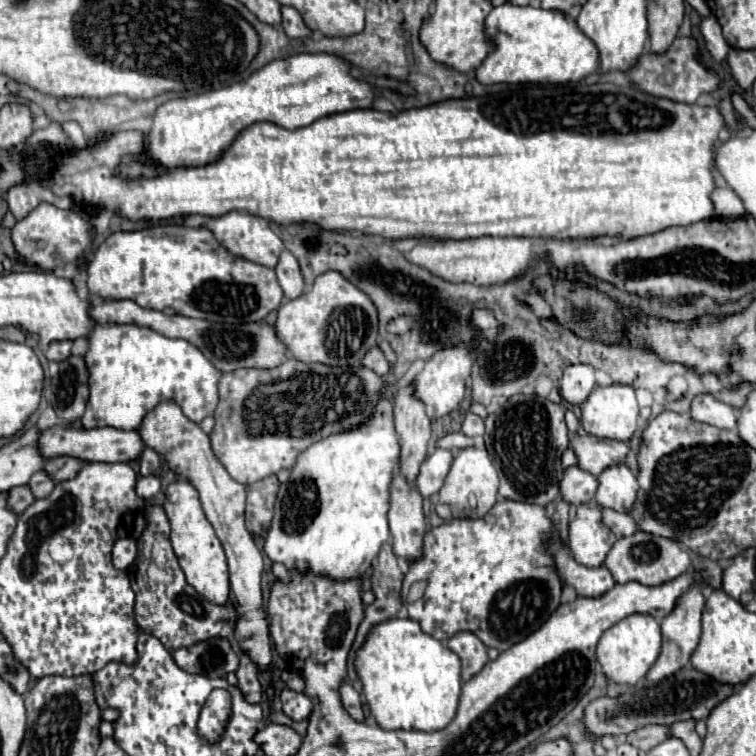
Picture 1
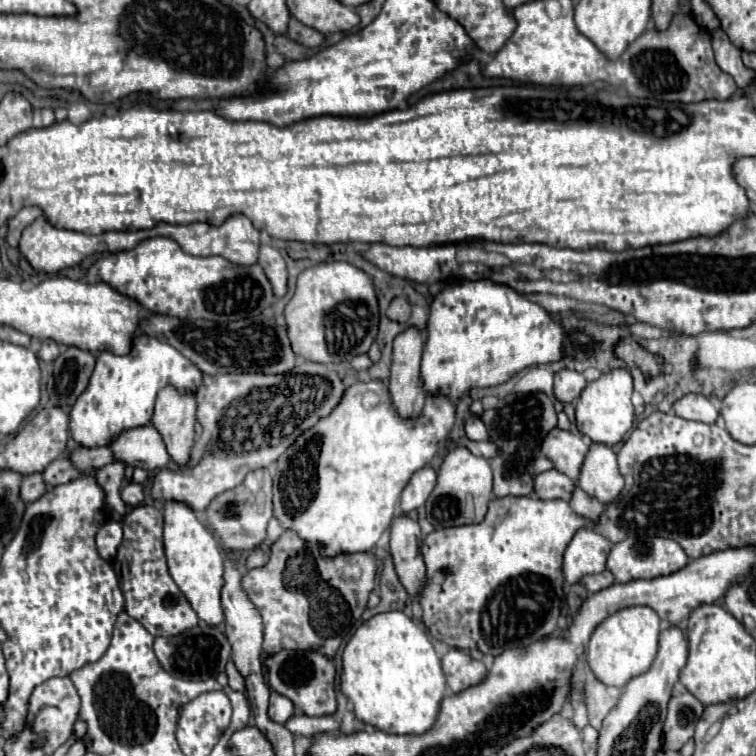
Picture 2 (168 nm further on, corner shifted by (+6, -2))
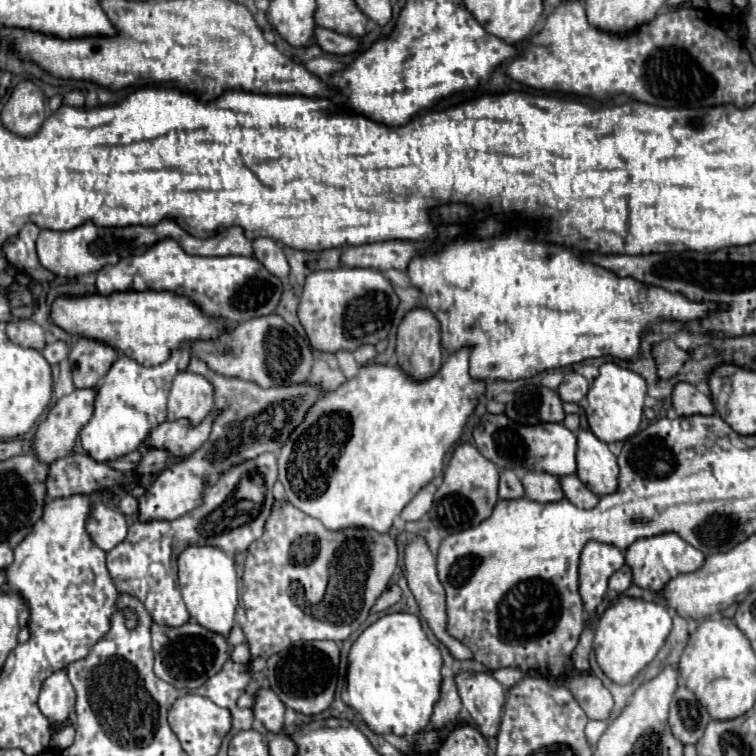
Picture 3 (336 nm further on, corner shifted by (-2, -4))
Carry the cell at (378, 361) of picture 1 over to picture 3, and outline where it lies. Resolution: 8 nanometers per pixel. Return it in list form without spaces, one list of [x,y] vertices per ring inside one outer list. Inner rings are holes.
[[[364,346],[364,348],[358,348],[358,350],[354,352],[354,358],[356,358],[356,362],[358,362],[360,366],[364,366],[364,364],[372,362],[372,360],[374,360],[374,356],[376,356],[374,346]]]

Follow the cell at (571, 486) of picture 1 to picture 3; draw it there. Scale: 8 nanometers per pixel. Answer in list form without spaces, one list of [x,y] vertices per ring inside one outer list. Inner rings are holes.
[[[528,470],[526,476],[522,478],[526,496],[530,500],[540,500],[540,502],[558,502],[564,498],[560,480],[548,472],[536,472]]]

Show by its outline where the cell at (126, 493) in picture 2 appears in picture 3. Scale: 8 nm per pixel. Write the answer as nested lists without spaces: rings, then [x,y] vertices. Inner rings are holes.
[[[126,494],[122,500],[120,500],[120,510],[126,514],[126,516],[132,516],[138,512],[138,500],[132,496],[132,494]]]

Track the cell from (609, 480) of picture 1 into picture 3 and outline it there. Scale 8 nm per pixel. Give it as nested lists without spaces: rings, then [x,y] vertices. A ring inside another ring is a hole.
[[[590,430],[578,432],[578,478],[596,494],[606,496],[616,492],[618,488],[618,462],[616,456],[610,452],[608,444],[598,440]]]

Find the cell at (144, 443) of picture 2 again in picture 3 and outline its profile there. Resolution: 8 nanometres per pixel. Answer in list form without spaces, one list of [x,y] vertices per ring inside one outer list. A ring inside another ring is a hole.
[[[212,414],[206,416],[204,422],[198,424],[196,428],[192,428],[188,420],[162,422],[148,434],[146,446],[166,450],[172,458],[188,458],[208,440],[210,428],[212,428]]]

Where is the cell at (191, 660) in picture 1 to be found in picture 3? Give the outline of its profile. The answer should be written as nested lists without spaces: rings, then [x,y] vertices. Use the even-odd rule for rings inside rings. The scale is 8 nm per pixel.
[[[190,620],[180,628],[164,628],[152,624],[152,650],[156,656],[154,664],[156,676],[176,688],[186,688],[186,690],[194,690],[200,684],[204,684],[206,678],[218,674],[224,668],[226,660],[230,658],[230,646],[226,638],[222,634],[206,630],[196,620]]]

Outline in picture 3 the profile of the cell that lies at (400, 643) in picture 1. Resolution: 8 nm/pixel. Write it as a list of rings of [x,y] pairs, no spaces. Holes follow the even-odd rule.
[[[386,614],[370,624],[348,654],[348,680],[342,700],[350,704],[376,734],[412,736],[428,728],[442,686],[442,654],[428,640],[418,616]]]

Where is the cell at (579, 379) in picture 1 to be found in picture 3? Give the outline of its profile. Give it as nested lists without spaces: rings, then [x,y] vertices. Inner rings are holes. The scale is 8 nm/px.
[[[568,372],[558,388],[562,402],[580,402],[588,394],[588,380],[578,372]]]

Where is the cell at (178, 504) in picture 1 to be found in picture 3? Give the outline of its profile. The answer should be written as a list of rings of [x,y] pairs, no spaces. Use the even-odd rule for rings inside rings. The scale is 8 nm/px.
[[[192,544],[178,556],[178,582],[190,616],[204,628],[226,636],[234,626],[234,612],[238,606],[238,576],[234,560],[216,546]]]

